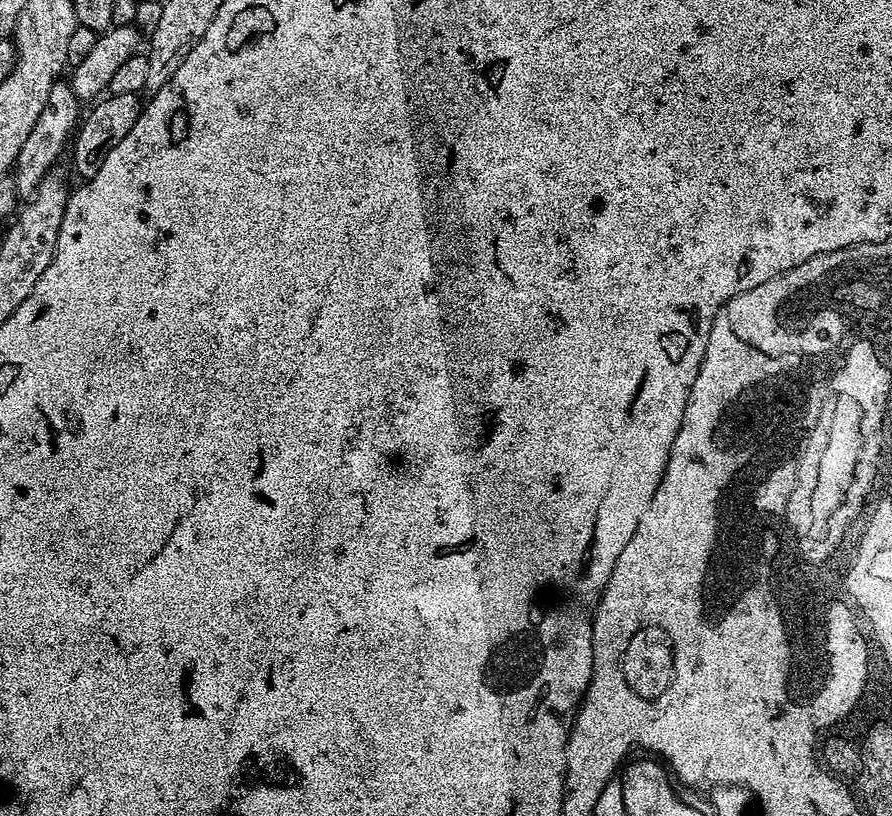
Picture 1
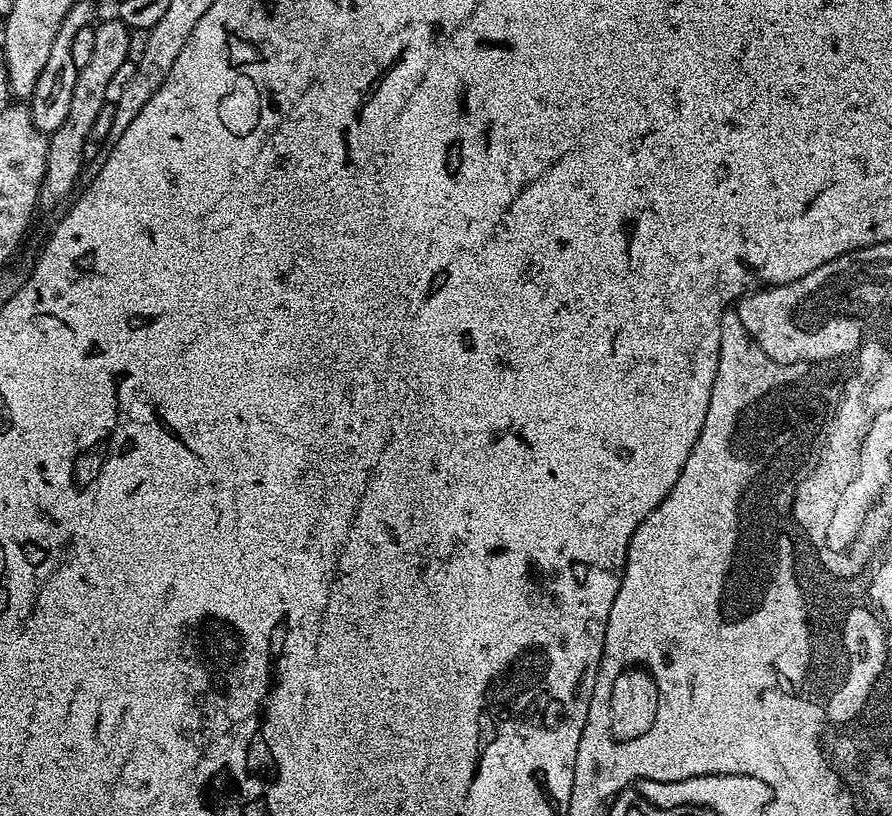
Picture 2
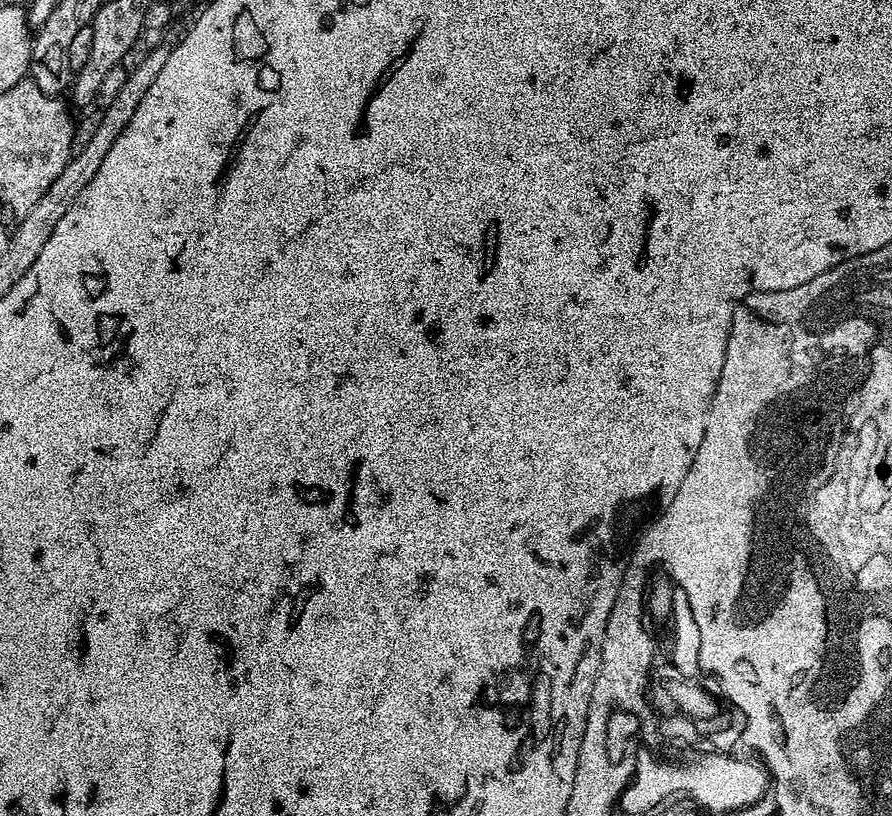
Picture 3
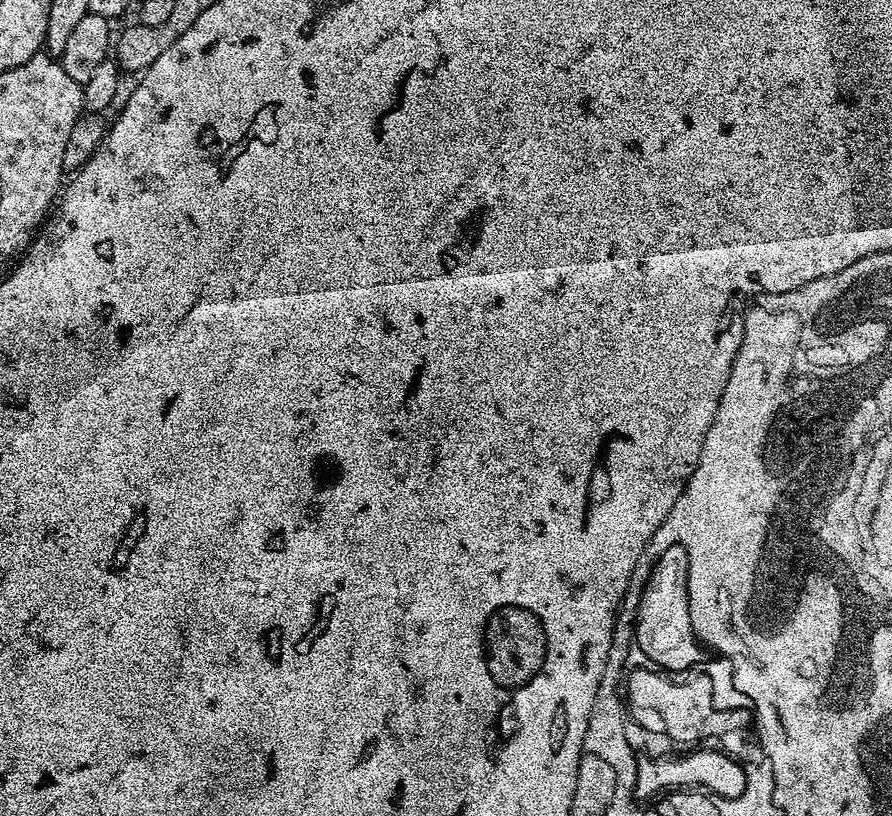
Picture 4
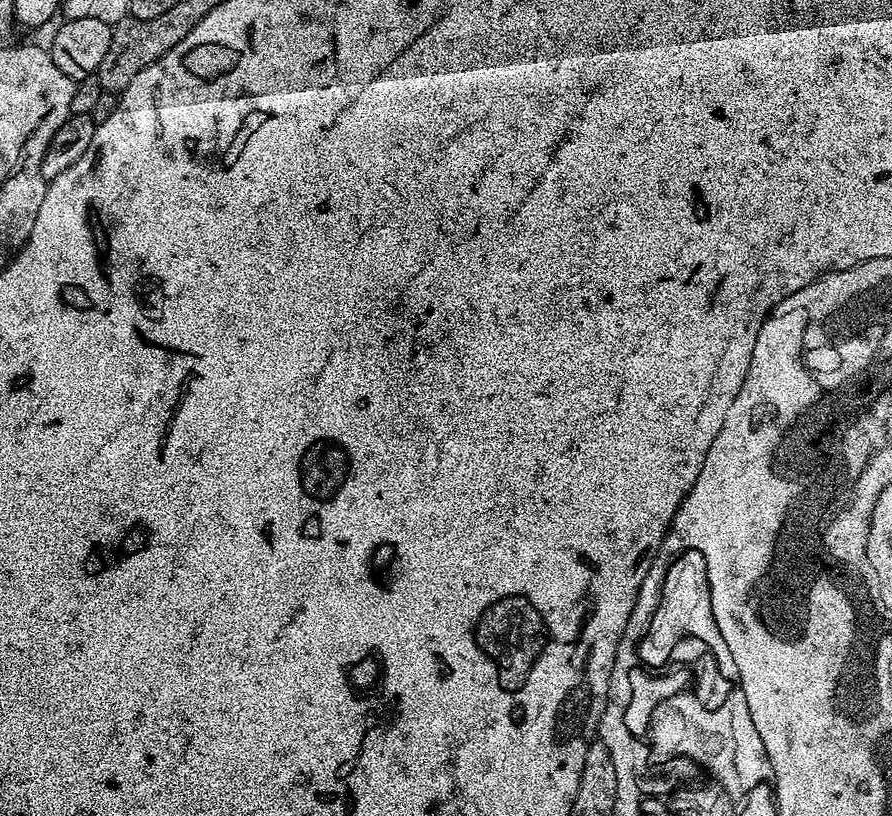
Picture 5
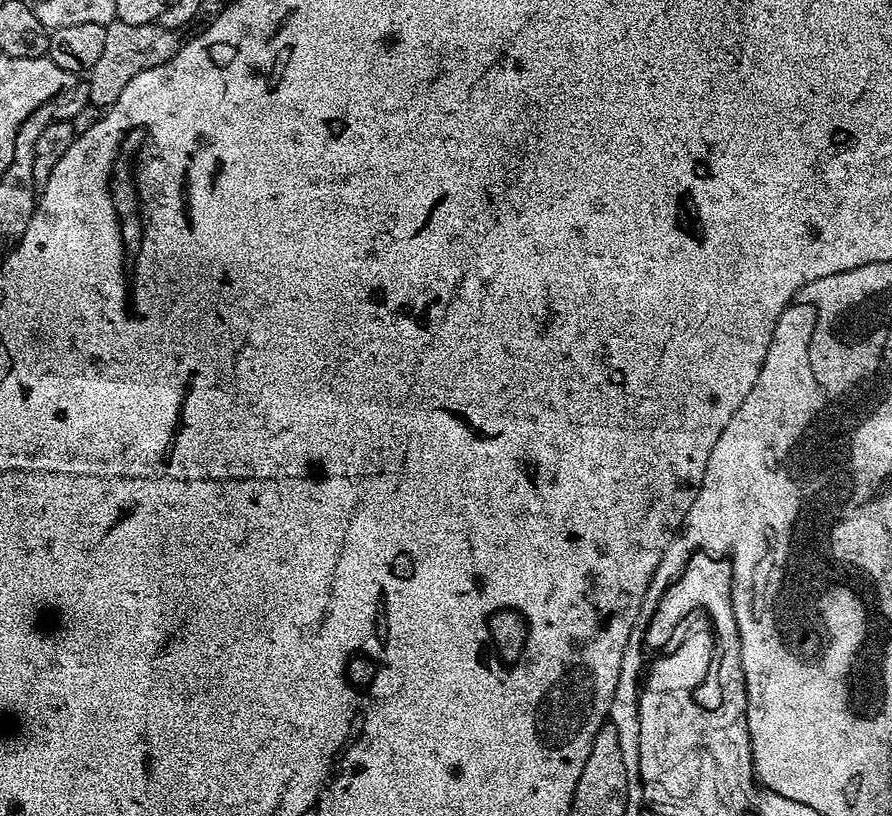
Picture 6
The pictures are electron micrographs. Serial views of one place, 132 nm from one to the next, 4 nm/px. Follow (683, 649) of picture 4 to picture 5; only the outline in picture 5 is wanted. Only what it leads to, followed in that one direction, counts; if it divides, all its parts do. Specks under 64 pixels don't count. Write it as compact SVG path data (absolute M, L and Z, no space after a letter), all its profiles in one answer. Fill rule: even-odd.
M690 552L682 560L674 562L674 568L670 570L666 582L660 583L660 594L654 601L656 618L650 628L650 638L644 632L640 642L636 642L636 650L642 656L646 656L646 660L664 660L682 632L694 632L694 634L710 640L710 632L716 632L716 628L714 628L710 610L708 610L708 594L690 594L690 592L702 592L702 590L706 590L702 558L700 558L700 554ZM658 624L662 624L664 628L656 628ZM656 632L658 632L658 636L654 636ZM662 636L666 636L664 642L660 642ZM662 650L666 650L666 652L662 652Z

